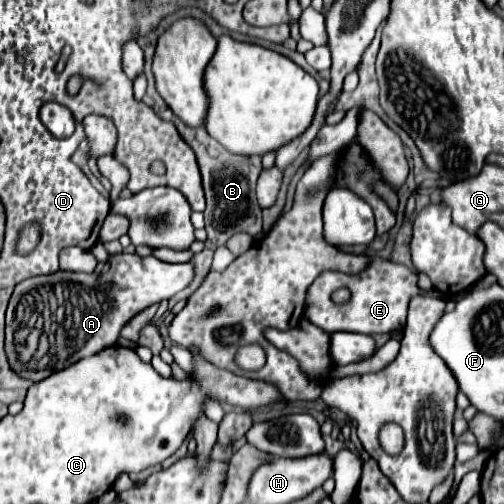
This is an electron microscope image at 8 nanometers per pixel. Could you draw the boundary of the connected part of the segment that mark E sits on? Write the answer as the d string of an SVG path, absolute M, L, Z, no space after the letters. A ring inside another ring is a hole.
M372 256L372 262L368 264L368 268L360 272L358 276L346 276L342 272L326 271L320 274L318 280L314 280L314 284L308 290L304 312L312 324L316 324L328 334L344 330L344 332L358 332L358 334L372 336L372 334L386 334L392 330L402 330L406 324L406 310L408 310L410 298L414 294L422 294L416 282L418 282L418 276L410 268ZM343 287L352 292L350 300L342 304L332 302L330 294L336 288Z

